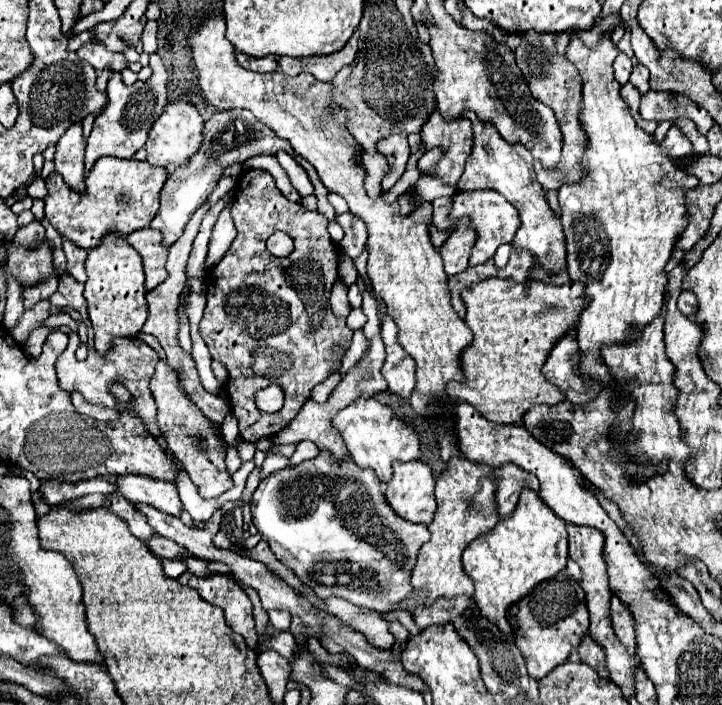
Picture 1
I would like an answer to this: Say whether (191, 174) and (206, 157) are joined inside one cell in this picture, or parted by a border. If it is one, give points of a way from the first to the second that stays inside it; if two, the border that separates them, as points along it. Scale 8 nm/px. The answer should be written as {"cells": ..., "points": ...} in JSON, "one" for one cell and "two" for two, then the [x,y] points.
{"cells":"one","points":[[196,165]]}

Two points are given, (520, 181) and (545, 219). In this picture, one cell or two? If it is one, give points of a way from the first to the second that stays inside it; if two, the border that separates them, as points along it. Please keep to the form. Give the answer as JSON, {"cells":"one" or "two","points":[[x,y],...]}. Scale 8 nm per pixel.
{"cells":"one","points":[[518,195],[538,212]]}

